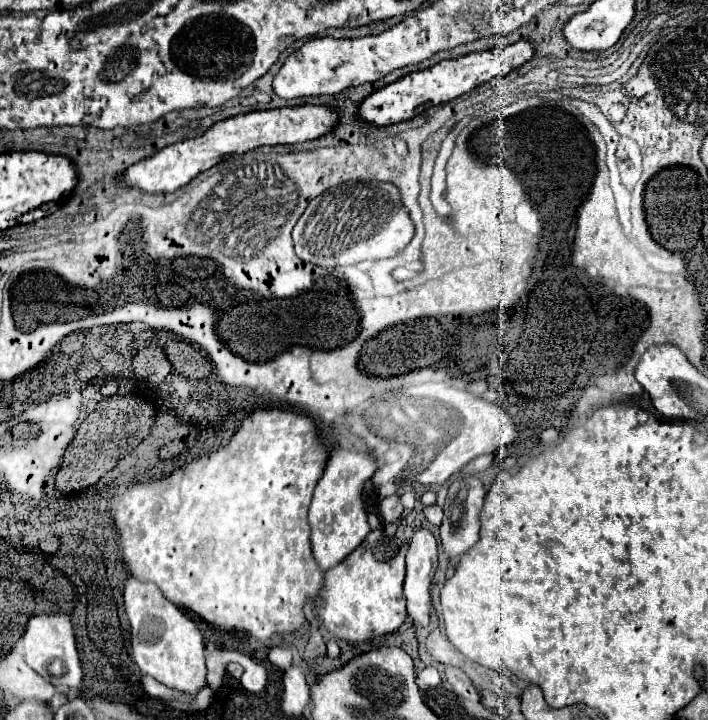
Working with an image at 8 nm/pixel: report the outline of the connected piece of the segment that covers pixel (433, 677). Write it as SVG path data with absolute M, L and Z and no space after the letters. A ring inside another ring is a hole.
M428 666L424 668L420 674L418 674L418 684L420 686L438 686L440 684L440 674L434 666Z

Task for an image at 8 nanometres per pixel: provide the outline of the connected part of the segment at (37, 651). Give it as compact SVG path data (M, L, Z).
M42 614L42 616L32 616L28 620L26 632L22 636L24 650L28 664L42 674L52 684L64 684L64 686L80 686L84 672L80 666L79 653L76 647L74 627L70 622L68 614Z

